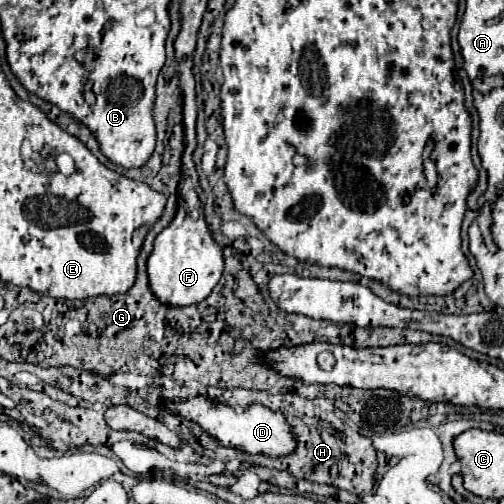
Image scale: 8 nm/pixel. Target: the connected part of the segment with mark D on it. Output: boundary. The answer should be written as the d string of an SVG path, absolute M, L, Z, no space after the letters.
M198 395L184 403L170 403L168 409L176 415L196 421L204 431L208 431L214 439L218 439L226 447L238 447L246 453L264 453L268 457L288 455L296 449L296 435L292 435L292 427L288 427L284 415L274 413L262 405L252 405L248 409L236 411L228 405L214 405L208 397Z

